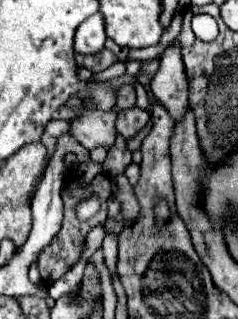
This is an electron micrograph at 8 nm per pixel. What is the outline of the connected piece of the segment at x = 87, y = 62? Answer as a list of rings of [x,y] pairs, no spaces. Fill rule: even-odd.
[[[101,49],[99,53],[93,53],[93,55],[75,53],[75,61],[77,61],[79,67],[85,65],[85,69],[89,69],[93,73],[99,73],[99,71],[105,71],[107,67],[111,67],[113,63],[117,63],[117,57],[109,49]]]

